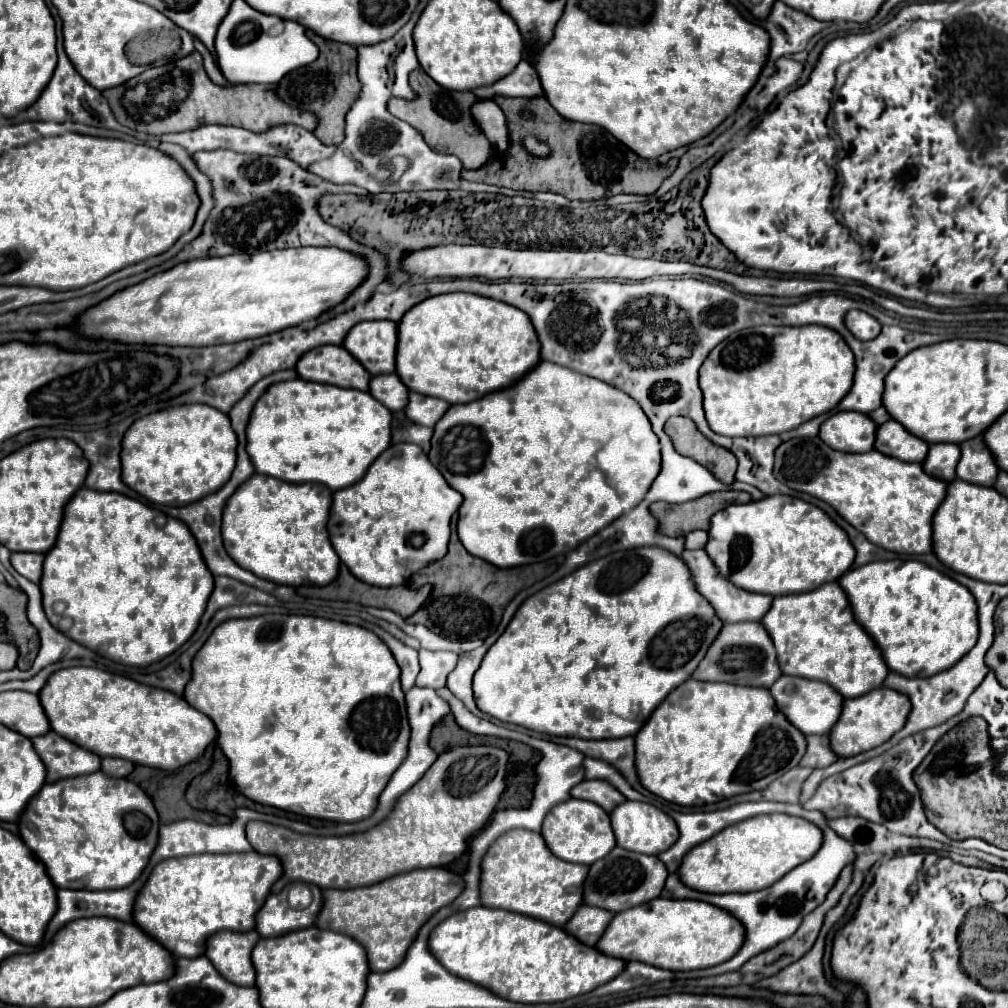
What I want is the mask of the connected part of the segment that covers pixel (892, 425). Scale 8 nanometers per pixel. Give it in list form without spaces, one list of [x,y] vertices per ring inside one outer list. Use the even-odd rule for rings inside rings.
[[[889,420],[877,428],[873,448],[891,458],[921,464],[927,456],[929,444],[923,442],[921,438],[909,434],[897,420]]]

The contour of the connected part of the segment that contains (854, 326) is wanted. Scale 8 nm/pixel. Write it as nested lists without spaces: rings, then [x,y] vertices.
[[[851,310],[845,316],[847,330],[859,340],[873,340],[881,332],[881,324],[863,310]]]

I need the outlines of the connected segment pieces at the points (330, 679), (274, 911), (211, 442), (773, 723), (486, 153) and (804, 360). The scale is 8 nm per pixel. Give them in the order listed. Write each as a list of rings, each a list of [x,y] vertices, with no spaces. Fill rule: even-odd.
[[[265,614],[253,618],[225,620],[211,632],[211,636],[205,640],[205,644],[193,658],[191,680],[185,686],[183,698],[193,708],[201,710],[213,720],[217,728],[217,744],[229,760],[229,774],[237,790],[259,804],[275,806],[285,812],[301,816],[311,816],[331,822],[359,822],[363,818],[369,818],[371,812],[377,808],[379,794],[383,792],[391,774],[397,770],[397,766],[403,762],[407,754],[409,724],[407,724],[405,698],[399,684],[399,666],[395,664],[395,658],[391,656],[389,648],[383,646],[373,632],[361,626],[315,618],[315,616],[295,616],[295,614]]]
[[[309,886],[313,892],[313,902],[303,910],[293,910],[287,904],[287,890],[281,890],[279,894],[269,894],[263,902],[263,908],[259,908],[255,916],[255,930],[261,938],[269,936],[281,936],[293,930],[309,928],[315,924],[315,916],[321,910],[321,890],[317,886]]]
[[[183,404],[137,418],[123,436],[123,482],[155,504],[183,506],[217,492],[235,468],[237,436],[229,416],[207,404]]]
[[[683,682],[655,708],[635,736],[635,766],[641,784],[655,796],[679,806],[705,806],[737,794],[763,790],[783,772],[795,768],[803,754],[805,736],[775,708],[767,688],[723,682]]]
[[[421,68],[411,72],[409,82],[411,82],[411,88],[415,90],[415,98],[413,100],[391,98],[387,102],[387,110],[393,116],[411,124],[415,130],[419,130],[431,150],[437,150],[441,154],[455,154],[465,168],[471,168],[471,170],[481,168],[487,162],[487,158],[491,156],[493,148],[491,148],[489,140],[485,138],[485,134],[473,122],[473,116],[469,110],[471,104],[477,102],[475,94],[445,90],[433,78],[429,78]]]
[[[753,326],[731,334],[699,370],[703,408],[713,432],[767,436],[833,410],[851,390],[855,358],[845,340],[823,326]]]

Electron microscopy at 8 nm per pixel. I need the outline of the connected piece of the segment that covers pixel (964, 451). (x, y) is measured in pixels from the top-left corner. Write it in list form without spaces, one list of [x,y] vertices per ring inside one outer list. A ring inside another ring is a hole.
[[[977,436],[965,440],[963,444],[959,444],[959,448],[961,448],[961,458],[955,470],[957,478],[979,486],[993,486],[999,468],[995,466],[995,460],[987,450],[983,438]]]

